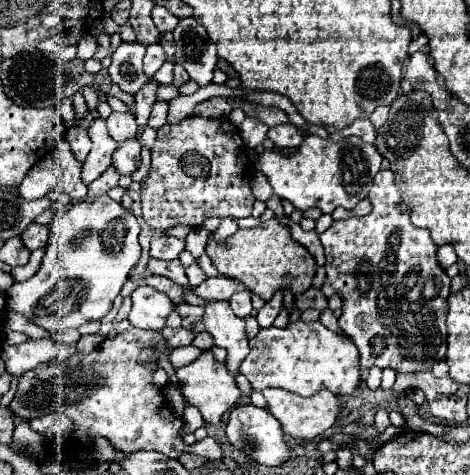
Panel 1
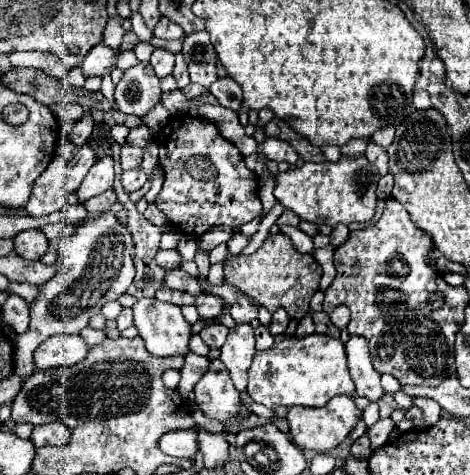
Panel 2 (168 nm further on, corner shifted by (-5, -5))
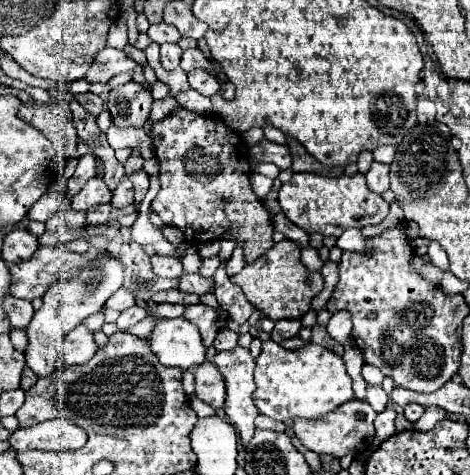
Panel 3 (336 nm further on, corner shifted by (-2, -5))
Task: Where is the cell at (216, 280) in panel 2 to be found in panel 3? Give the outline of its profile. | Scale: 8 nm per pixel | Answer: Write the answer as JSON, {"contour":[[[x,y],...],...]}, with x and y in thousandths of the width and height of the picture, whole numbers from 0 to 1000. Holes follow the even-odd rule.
{"contour":[[[534,366],[534,392],[538,392],[538,404],[547,408],[547,417],[564,421],[568,408],[577,404],[581,379],[568,371],[555,371],[555,366]]]}

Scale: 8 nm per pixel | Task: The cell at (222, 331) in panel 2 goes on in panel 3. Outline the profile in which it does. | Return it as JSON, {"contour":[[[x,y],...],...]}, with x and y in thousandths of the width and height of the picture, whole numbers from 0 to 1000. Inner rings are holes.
{"contour":[[[474,691],[474,695],[466,695],[453,728],[457,728],[457,737],[491,737],[496,728],[504,728],[504,712],[509,712],[504,699]]]}

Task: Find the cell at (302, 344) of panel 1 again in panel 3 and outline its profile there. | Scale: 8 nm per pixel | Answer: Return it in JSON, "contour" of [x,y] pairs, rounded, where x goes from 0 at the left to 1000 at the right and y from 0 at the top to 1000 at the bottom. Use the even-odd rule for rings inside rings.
{"contour":[[[577,716],[560,720],[560,737],[543,771],[543,804],[543,855],[555,872],[598,888],[623,880],[683,880],[751,838],[747,792],[734,779],[730,754],[666,720],[632,737],[606,737]]]}

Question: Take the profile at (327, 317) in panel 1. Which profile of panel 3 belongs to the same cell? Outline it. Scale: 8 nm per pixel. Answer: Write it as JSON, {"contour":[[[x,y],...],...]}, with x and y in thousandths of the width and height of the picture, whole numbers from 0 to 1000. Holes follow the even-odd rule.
{"contour":[[[781,808],[781,838],[777,842],[789,851],[789,859],[798,867],[811,867],[811,863],[819,863],[828,834],[819,829],[819,821],[806,808],[794,808],[794,813]]]}

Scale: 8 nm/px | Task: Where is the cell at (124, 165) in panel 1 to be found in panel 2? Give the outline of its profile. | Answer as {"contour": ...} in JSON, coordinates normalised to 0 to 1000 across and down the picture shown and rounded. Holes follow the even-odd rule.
{"contour":[[[294,354],[294,358],[272,358],[260,366],[260,392],[264,400],[277,408],[285,400],[294,400],[302,387],[311,383],[311,366]]]}

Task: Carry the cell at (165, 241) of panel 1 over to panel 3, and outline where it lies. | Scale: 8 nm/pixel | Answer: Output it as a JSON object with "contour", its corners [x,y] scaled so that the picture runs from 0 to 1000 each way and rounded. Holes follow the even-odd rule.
{"contour":[[[326,535],[321,556],[326,556],[330,577],[338,577],[347,585],[381,585],[389,577],[389,560],[377,543],[355,543],[355,539]]]}

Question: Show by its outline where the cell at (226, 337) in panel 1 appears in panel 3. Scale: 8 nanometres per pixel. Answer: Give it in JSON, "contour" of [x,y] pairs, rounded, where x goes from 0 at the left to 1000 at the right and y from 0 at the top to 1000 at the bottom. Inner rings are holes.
{"contour":[[[500,728],[496,737],[474,737],[457,749],[453,766],[470,779],[479,808],[483,808],[483,842],[474,855],[474,867],[483,872],[487,888],[500,897],[513,931],[530,931],[530,922],[543,909],[538,884],[547,880],[551,863],[538,851],[538,779],[543,779],[543,754],[534,741],[517,728]]]}

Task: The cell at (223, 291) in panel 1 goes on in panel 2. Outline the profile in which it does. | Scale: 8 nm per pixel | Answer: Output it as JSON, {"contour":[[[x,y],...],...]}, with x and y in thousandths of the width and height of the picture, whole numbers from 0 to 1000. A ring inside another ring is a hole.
{"contour":[[[426,619],[417,623],[413,644],[421,648],[421,661],[430,665],[430,674],[460,669],[472,657],[472,627],[451,623],[451,619]]]}

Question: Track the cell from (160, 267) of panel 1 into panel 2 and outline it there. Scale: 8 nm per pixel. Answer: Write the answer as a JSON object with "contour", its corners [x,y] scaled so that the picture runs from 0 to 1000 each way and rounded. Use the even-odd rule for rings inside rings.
{"contour":[[[370,564],[370,568],[357,568],[353,573],[353,585],[349,585],[349,598],[357,606],[370,606],[370,611],[383,611],[383,615],[400,615],[409,623],[426,619],[426,598],[421,598],[421,585],[404,581],[400,573],[383,568],[383,564]]]}

